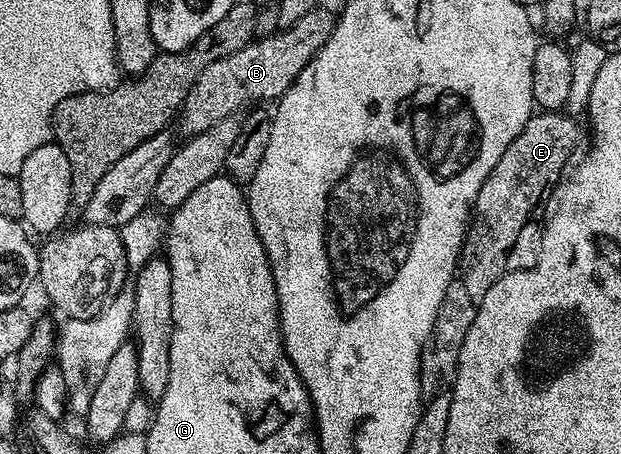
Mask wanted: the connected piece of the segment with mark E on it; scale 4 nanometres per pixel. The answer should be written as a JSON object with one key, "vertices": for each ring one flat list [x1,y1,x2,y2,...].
{"vertices":[[536,112,524,130,502,152,502,160,494,164,492,175,482,184,472,208,464,247,460,250,458,280,466,284,466,292,480,299,509,269,508,257,532,214,532,209,559,187,572,158,572,149,580,142,580,126,567,112]]}

